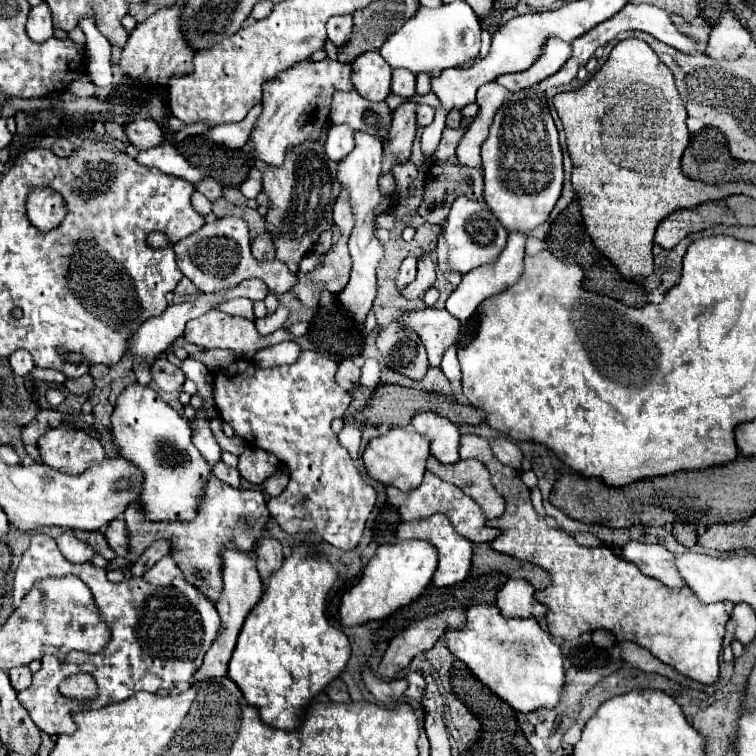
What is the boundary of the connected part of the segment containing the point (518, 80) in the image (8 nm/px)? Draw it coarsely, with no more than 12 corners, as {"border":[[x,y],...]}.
{"border":[[547,38],[541,56],[523,72],[497,78],[523,90],[559,72],[571,58],[571,42]]}

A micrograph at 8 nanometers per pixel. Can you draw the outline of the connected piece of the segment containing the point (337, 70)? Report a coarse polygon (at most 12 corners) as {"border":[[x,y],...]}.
{"border":[[299,62],[263,86],[253,154],[285,152],[329,128],[351,68]]}

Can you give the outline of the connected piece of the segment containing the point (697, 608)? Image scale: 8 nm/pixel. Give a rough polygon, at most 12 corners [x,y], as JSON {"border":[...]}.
{"border":[[461,436],[505,498],[497,552],[539,564],[551,636],[611,630],[701,684],[733,602],[701,604],[551,528],[487,438]]}

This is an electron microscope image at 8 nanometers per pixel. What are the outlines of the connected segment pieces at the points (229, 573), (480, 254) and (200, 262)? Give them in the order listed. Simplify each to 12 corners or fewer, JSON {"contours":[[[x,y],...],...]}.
{"contours":[[[223,548],[217,640],[195,680],[227,674],[251,606],[263,594],[255,558]],[[457,198],[443,230],[449,270],[495,262],[507,234],[485,202]],[[239,218],[205,224],[175,248],[179,270],[215,292],[259,278],[283,294],[285,262],[257,262]]]}

